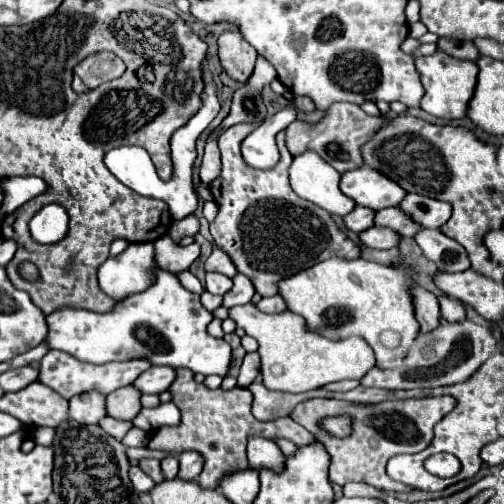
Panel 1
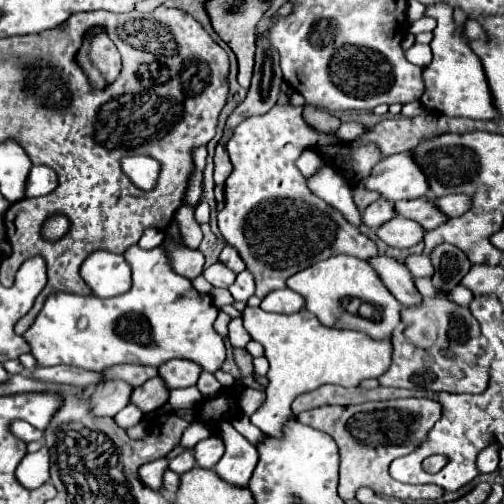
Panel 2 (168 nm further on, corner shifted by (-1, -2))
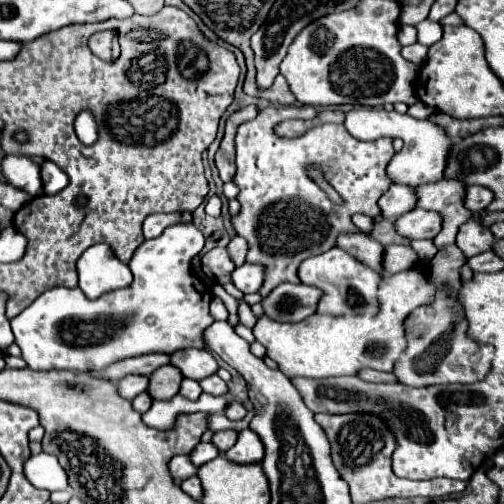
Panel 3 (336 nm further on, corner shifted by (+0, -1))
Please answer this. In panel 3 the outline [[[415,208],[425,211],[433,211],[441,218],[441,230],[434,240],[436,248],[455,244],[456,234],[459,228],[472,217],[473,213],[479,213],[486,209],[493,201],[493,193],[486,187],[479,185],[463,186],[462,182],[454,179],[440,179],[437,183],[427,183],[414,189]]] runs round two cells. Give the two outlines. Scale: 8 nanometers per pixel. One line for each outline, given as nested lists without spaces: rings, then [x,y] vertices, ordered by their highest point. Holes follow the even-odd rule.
[[[440,179],[437,183],[427,183],[414,189],[415,208],[425,211],[433,211],[441,218],[441,230],[434,240],[436,248],[439,249],[445,245],[455,244],[456,234],[459,228],[472,217],[472,212],[464,206],[465,186],[462,182],[454,179]]]
[[[479,185],[465,186],[464,206],[472,213],[479,213],[486,209],[493,201],[493,193],[486,187]]]

